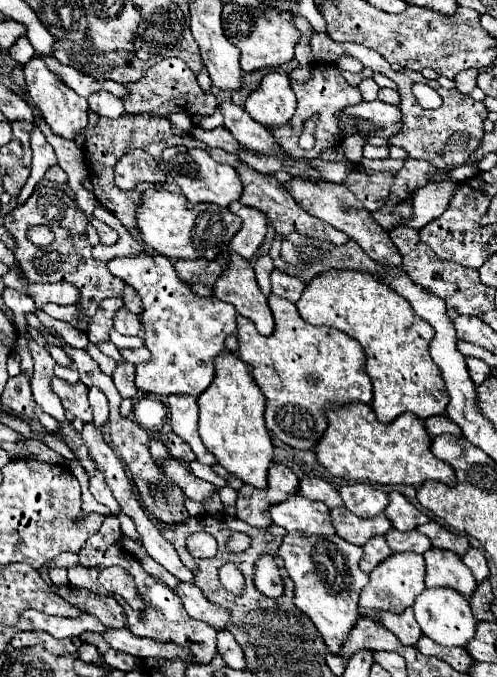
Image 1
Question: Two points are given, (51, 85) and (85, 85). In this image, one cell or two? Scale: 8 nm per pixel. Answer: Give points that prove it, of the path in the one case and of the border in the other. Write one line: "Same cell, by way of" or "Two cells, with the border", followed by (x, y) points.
Two cells, with the border (43, 59), (47, 68), (53, 71), (53, 74), (56, 74), (61, 79), (61, 82), (69, 85), (69, 88), (74, 90), (79, 96), (87, 99)

